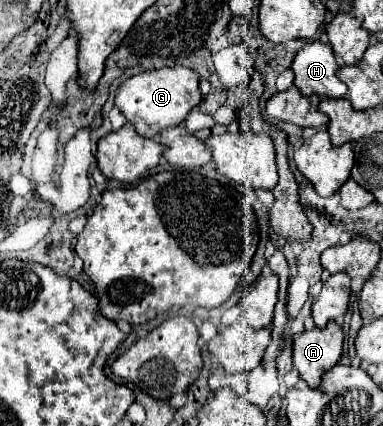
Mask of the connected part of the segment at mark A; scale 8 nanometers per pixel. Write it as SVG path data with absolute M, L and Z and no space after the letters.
M329 321L325 329L303 331L293 337L293 365L309 387L317 389L327 369L339 363L343 353L343 331Z

